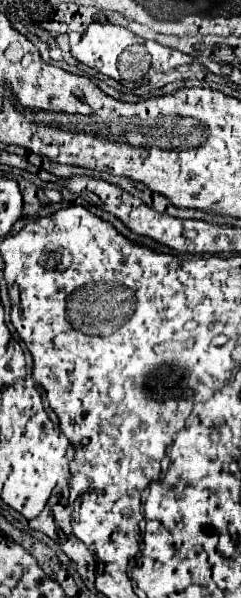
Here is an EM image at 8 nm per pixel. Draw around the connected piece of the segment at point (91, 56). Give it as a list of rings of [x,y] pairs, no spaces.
[[[90,23],[78,45],[72,45],[72,55],[84,65],[112,77],[120,79],[116,59],[118,55],[134,43],[146,43],[132,31],[110,23]]]

